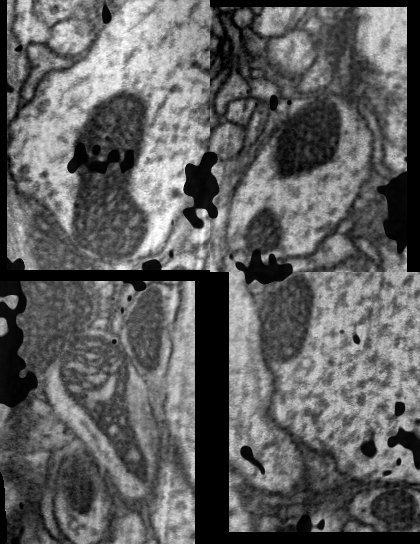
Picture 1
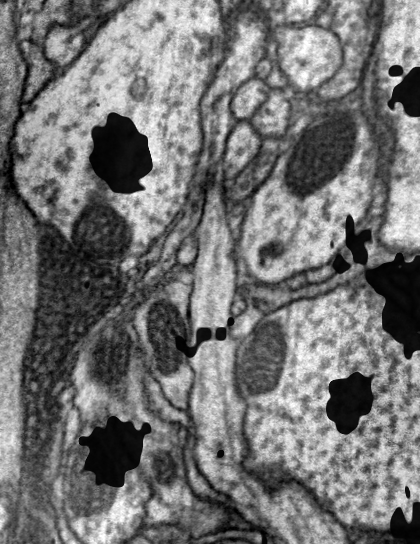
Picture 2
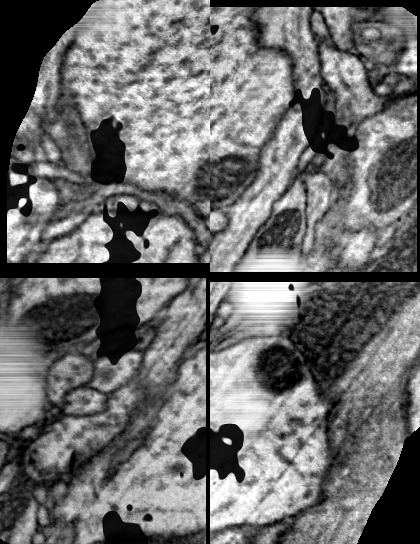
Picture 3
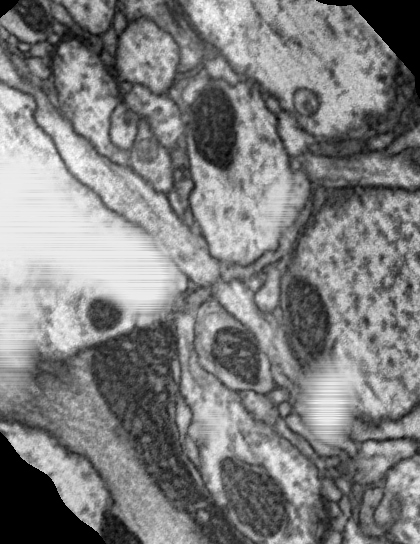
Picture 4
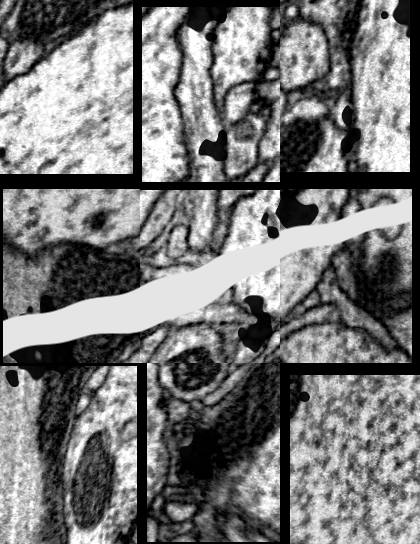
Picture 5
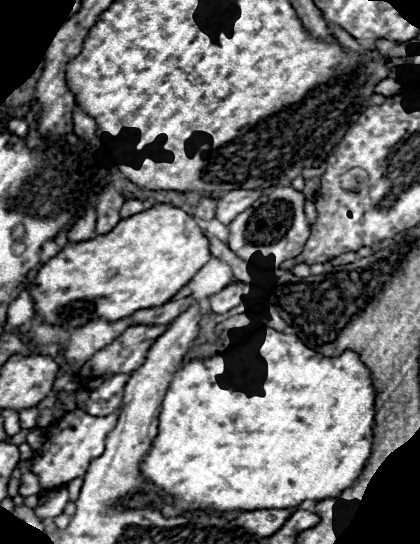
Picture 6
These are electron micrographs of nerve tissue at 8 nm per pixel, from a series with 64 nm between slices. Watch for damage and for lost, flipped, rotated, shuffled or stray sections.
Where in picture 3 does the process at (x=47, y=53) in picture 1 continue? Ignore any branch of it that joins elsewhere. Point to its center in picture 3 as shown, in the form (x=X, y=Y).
(x=264, y=539)

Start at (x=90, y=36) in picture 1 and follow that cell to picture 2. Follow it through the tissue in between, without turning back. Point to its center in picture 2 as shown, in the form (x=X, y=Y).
(x=63, y=45)

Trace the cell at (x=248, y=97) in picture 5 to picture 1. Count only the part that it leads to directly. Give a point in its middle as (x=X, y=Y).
(x=235, y=88)

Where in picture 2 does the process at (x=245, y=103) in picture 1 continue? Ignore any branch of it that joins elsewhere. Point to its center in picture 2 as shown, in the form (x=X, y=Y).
(x=273, y=120)

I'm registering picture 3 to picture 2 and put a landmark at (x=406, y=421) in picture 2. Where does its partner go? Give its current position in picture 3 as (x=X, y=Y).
(x=124, y=50)

